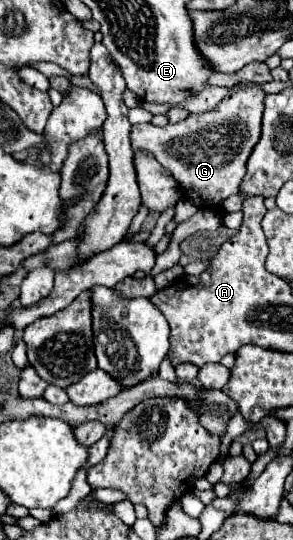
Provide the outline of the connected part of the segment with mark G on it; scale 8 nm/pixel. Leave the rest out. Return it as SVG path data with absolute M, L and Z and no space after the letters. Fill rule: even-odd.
M240 85L236 91L228 93L218 107L206 111L206 113L190 113L184 121L174 123L174 125L164 125L164 127L154 127L152 123L144 125L134 125L132 127L132 149L146 149L150 151L164 169L168 169L178 185L182 187L182 193L196 205L196 207L208 207L208 205L222 205L226 197L232 193L238 193L238 187L242 183L242 177L246 175L246 161L248 155L252 153L254 145L260 139L260 129L262 129L262 111L264 111L264 97L266 93L260 89L260 85Z

